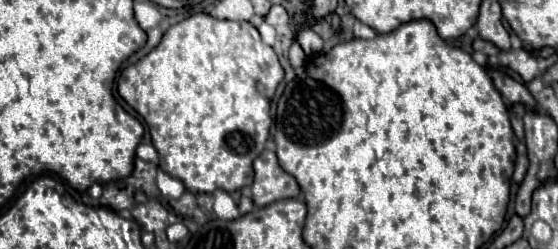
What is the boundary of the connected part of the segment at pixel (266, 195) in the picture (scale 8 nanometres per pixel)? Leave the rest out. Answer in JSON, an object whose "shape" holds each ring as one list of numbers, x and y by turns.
{"shape":[[264,149,254,159,254,173,256,175,252,183,252,199,258,207,266,207,274,201,300,195,296,179,278,165,274,151]]}

